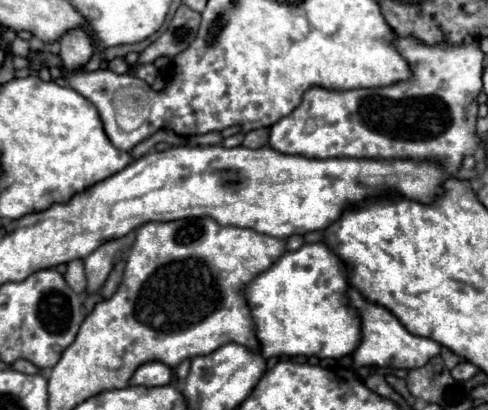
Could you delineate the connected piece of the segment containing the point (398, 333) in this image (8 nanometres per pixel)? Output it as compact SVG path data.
M350 288L348 290L350 296L350 304L354 308L358 308L360 318L362 318L362 342L360 346L354 350L352 358L354 358L354 368L360 366L378 366L378 368L394 368L394 370L412 370L412 368L422 368L424 364L428 364L430 358L440 354L440 344L430 340L430 338L420 338L410 334L392 312L388 312L388 308L378 306L374 302L366 302L366 298L356 290Z

